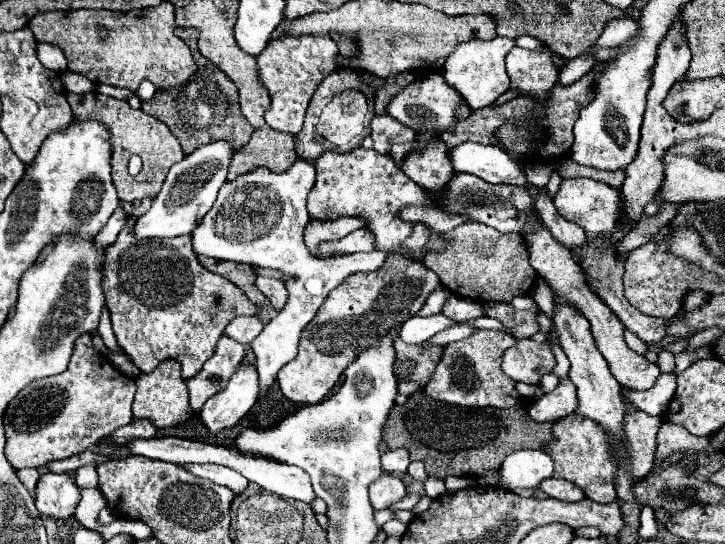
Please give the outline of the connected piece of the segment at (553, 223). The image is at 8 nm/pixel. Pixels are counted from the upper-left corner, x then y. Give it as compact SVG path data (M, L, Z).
M541 188L535 196L535 208L537 208L537 214L539 218L543 220L543 224L549 228L549 232L561 242L565 244L567 248L573 248L573 246L581 246L587 236L583 232L583 228L579 228L575 222L569 222L565 220L559 210L555 208L553 204L553 198L547 194L545 188Z

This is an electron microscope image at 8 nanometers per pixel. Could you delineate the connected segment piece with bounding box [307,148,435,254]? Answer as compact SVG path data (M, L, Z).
M357 148L357 150L351 150L351 152L335 152L335 150L329 150L325 154L321 154L317 160L315 160L315 168L317 168L317 182L315 186L311 188L309 192L309 198L307 198L307 208L309 208L309 214L311 218L319 218L319 220L337 220L341 216L357 216L365 222L365 228L375 236L375 248L377 250L383 250L383 252L397 252L397 254L403 254L405 248L405 240L413 234L413 228L421 222L409 222L409 220L403 220L399 216L401 208L405 206L433 206L435 198L429 196L429 192L425 192L425 188L421 188L417 182L413 182L407 174L401 172L401 168L389 158L389 156L383 156L375 150L365 150L365 148Z

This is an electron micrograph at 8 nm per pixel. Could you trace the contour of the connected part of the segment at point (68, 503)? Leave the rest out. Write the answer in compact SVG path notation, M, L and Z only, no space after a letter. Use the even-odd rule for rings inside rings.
M47 472L37 482L35 504L43 516L69 520L79 504L79 488L69 474Z

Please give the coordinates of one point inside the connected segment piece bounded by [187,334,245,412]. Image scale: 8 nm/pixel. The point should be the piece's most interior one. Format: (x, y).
(211, 378)

